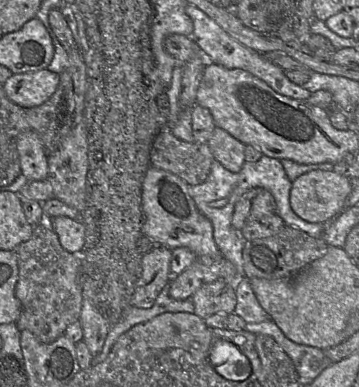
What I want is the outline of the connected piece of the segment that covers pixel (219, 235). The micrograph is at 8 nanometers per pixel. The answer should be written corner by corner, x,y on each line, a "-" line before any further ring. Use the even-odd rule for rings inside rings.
263,155
257,162
245,162
242,169
233,173
225,169
219,162
213,161
208,178
199,185
190,186
189,192
202,215
213,226
214,241
223,257
229,260
238,272
238,278
233,282
242,281
245,278
243,271
243,249
246,240
241,231
232,225
234,206
239,198
252,188
264,188
271,193
276,203
276,214
282,218
286,226
297,228
311,237
321,238
325,229
325,223
309,223
298,217
290,206
290,190
292,182
288,179
280,160

